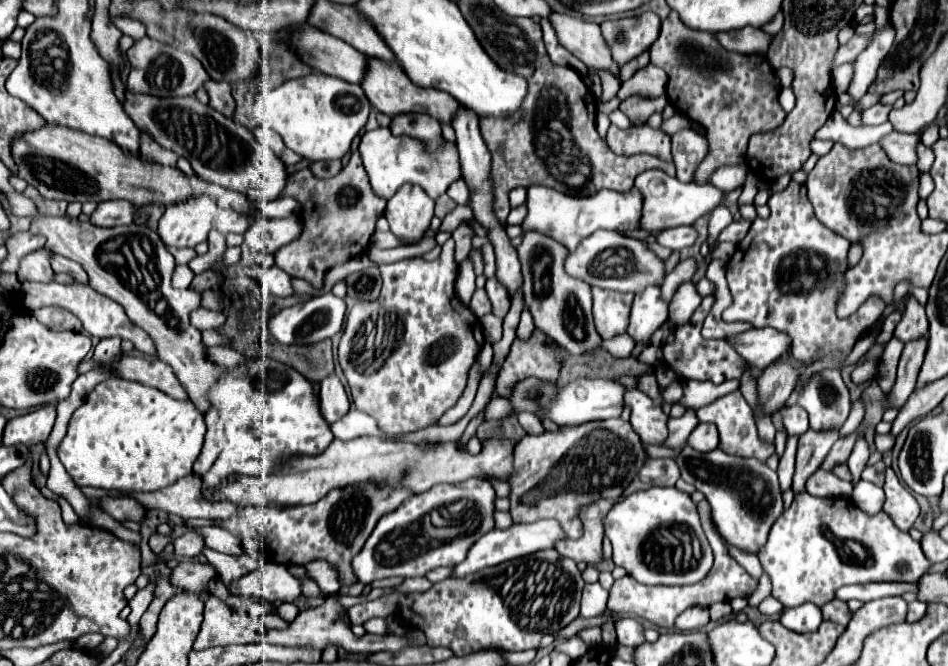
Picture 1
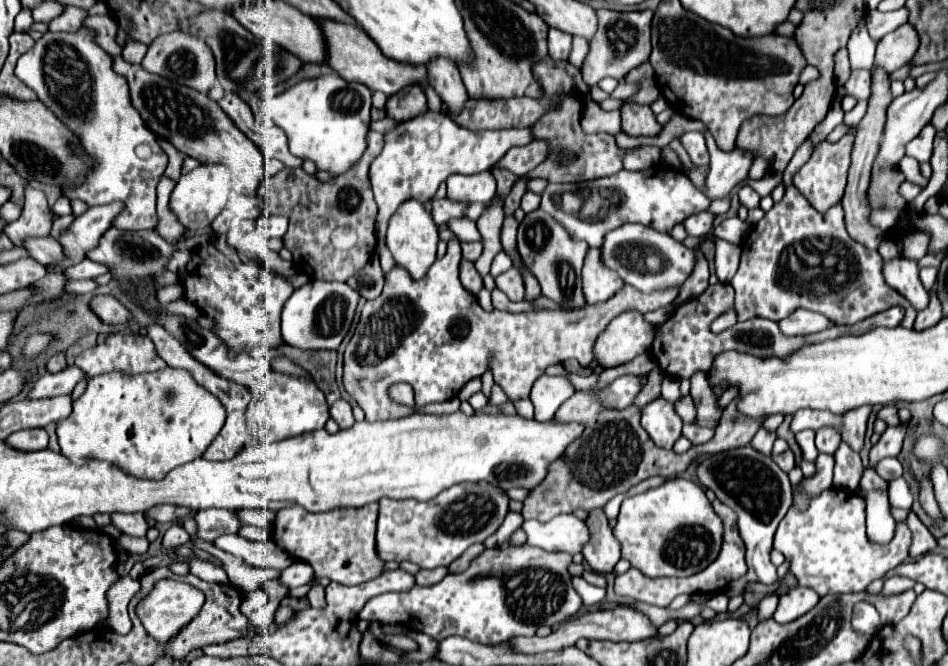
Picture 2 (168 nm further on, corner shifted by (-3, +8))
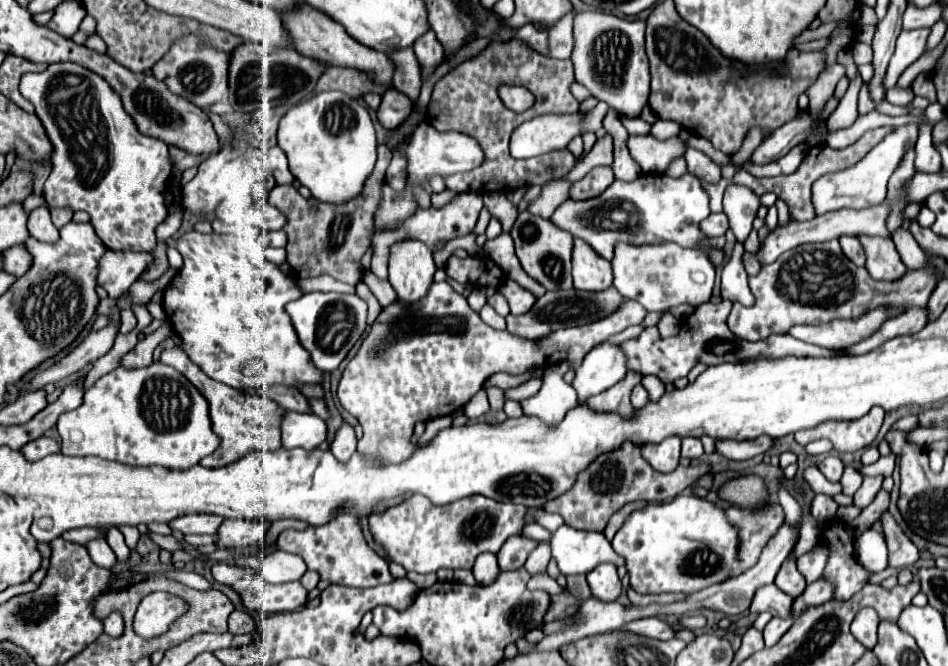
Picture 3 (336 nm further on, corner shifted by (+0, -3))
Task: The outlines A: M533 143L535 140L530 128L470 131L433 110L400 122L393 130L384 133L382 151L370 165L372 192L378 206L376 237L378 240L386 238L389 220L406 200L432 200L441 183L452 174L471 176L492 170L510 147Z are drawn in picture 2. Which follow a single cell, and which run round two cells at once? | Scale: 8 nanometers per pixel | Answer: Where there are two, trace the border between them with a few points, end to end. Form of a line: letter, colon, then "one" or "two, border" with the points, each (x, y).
A: one

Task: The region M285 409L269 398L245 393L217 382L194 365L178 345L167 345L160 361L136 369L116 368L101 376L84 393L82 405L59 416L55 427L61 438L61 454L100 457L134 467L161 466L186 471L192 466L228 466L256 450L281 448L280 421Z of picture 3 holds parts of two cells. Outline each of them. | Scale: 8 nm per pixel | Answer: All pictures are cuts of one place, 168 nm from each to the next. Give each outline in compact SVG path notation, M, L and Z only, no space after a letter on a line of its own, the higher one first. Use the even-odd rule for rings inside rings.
M178 345L165 346L159 362L178 370L183 377L196 386L196 389L208 401L211 425L214 432L218 434L221 443L215 452L203 458L199 465L207 468L228 466L250 452L281 448L280 421L285 409L278 406L278 403L251 391L245 393L231 386L223 385L222 382L207 377L206 373L203 373L198 365L194 365L194 362L191 362L186 352Z
M157 361L136 369L116 368L101 376L84 393L82 405L59 416L55 425L61 438L61 454L75 457L100 457L134 467L161 466L186 471L220 446L211 425L208 401L178 370Z

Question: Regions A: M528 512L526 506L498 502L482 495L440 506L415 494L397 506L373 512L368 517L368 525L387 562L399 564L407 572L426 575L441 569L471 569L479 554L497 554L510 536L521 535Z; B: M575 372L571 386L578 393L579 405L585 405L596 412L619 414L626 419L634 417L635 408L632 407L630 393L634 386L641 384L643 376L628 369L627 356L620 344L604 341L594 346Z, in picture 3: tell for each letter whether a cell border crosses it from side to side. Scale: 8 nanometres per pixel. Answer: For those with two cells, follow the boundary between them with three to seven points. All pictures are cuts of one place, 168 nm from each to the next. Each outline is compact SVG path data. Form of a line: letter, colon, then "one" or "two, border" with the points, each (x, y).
A: one
B: two, border (629, 370), (621, 379), (609, 387), (599, 393), (590, 395), (583, 404)

